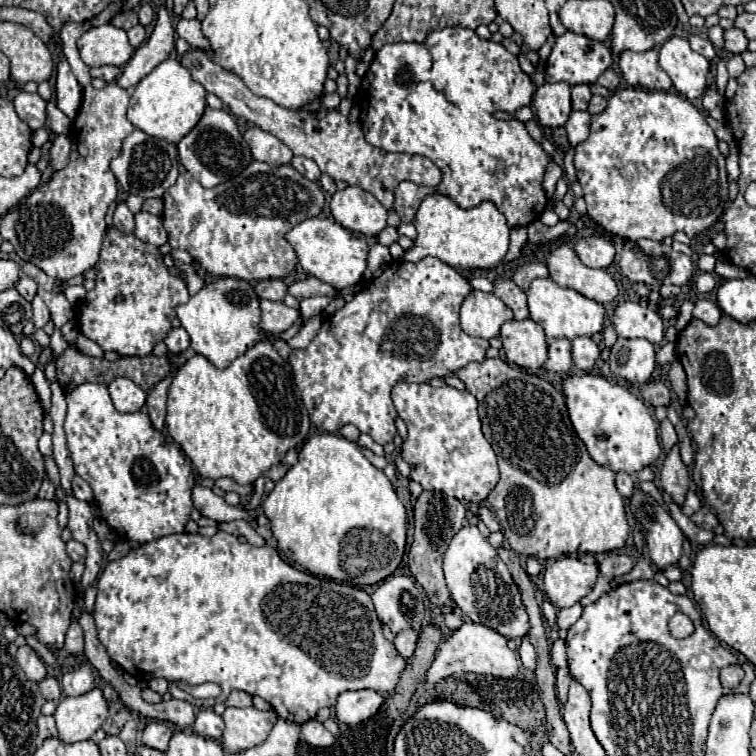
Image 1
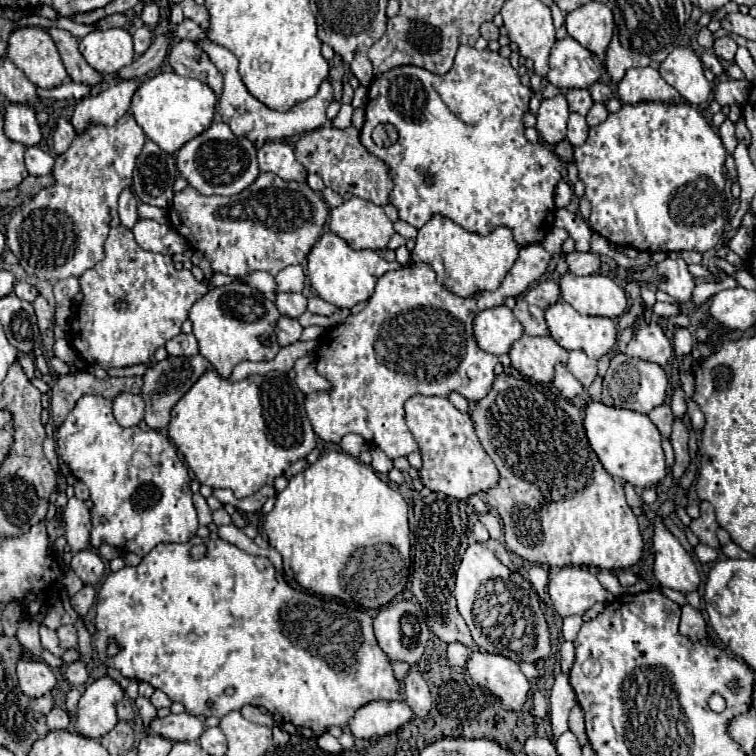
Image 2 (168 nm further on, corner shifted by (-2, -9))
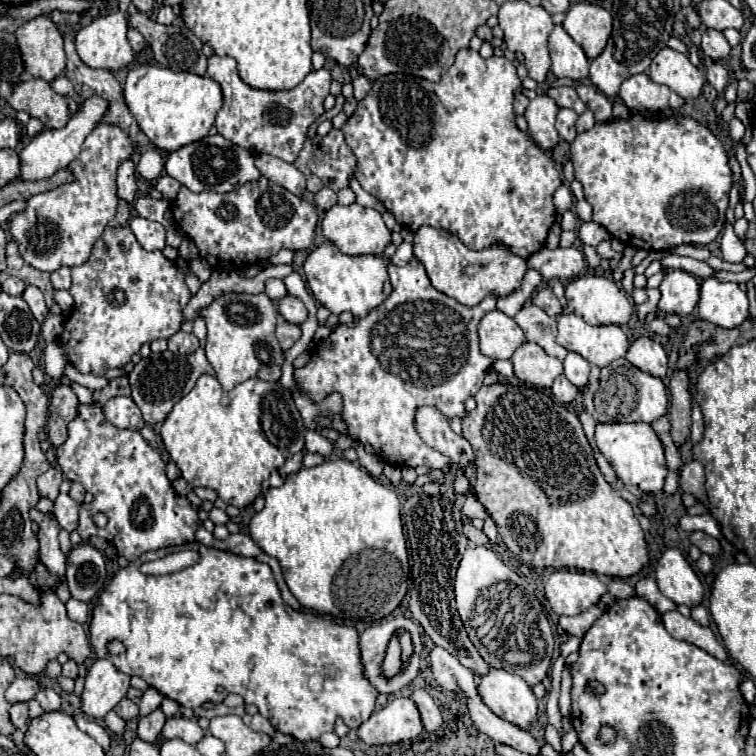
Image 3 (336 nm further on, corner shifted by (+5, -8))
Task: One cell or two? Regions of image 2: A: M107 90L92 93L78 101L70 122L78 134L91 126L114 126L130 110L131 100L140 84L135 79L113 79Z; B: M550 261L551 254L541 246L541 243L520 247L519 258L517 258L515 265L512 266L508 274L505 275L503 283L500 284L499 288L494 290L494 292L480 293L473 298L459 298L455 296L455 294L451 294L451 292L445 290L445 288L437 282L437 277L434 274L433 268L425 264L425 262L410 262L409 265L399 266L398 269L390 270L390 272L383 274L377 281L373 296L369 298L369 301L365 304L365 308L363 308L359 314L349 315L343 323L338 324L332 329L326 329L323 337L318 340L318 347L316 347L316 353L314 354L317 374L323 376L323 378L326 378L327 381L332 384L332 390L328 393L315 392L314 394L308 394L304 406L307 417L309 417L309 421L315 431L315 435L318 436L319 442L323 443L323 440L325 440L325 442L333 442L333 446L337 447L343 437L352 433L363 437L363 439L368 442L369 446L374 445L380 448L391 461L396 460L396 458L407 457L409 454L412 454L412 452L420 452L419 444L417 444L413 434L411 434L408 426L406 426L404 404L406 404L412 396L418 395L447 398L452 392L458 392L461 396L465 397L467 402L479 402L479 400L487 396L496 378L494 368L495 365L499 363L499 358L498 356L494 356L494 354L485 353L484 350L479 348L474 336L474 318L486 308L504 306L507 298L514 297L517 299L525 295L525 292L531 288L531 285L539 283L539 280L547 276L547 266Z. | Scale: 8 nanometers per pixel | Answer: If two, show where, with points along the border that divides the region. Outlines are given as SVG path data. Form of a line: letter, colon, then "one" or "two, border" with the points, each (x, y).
A: one
B: one

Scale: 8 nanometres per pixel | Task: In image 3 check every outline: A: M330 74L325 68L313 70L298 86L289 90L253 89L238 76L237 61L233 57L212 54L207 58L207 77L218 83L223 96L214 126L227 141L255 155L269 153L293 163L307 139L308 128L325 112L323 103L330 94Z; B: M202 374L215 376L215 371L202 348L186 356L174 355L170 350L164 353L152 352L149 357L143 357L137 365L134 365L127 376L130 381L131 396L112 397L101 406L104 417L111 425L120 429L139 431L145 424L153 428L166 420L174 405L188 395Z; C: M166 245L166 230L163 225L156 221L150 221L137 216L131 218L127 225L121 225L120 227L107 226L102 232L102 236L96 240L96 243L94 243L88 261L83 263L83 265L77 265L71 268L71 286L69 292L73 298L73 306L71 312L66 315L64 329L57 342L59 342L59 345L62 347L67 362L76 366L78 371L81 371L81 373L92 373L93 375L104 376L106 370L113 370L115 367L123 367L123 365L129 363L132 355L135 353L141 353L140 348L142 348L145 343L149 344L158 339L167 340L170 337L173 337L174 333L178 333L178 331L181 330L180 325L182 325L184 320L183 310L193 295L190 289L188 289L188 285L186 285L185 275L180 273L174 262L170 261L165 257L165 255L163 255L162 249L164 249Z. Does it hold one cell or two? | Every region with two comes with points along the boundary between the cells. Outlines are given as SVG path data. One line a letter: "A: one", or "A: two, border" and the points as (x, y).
A: one
B: two, border (131, 396), (139, 410), (145, 423)
C: two, border (129, 224), (133, 236), (143, 248), (148, 251), (156, 249), (161, 251)

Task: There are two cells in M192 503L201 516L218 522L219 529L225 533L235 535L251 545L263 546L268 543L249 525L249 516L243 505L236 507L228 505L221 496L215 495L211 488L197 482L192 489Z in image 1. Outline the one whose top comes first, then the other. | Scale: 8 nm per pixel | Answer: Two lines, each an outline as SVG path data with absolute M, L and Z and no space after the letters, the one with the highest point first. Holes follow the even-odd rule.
M198 482L192 489L192 503L201 516L213 519L219 524L249 519L243 505L236 507L228 505L221 496L215 495L211 488L204 487Z
M249 519L220 523L219 529L225 531L225 533L235 535L235 537L243 539L243 541L249 542L251 545L263 546L263 544L268 543L266 539L257 534L256 529L249 525Z

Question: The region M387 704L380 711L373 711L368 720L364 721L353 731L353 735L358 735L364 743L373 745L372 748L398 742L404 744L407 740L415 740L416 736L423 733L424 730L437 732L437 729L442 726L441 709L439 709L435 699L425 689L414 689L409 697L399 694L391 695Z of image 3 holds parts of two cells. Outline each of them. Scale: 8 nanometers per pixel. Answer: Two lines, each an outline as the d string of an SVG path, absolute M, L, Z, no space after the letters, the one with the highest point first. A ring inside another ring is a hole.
M422 688L414 689L409 697L418 708L424 729L427 732L437 732L442 726L443 718L435 699Z
M391 695L388 705L373 711L367 721L353 731L364 743L377 746L415 740L425 730L420 713L410 697Z

